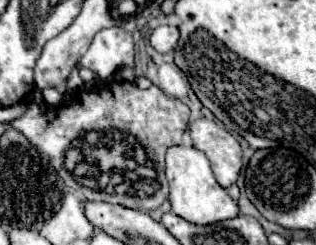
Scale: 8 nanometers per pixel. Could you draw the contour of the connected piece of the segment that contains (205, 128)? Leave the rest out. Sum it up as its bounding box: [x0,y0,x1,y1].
[190,118,242,188]

